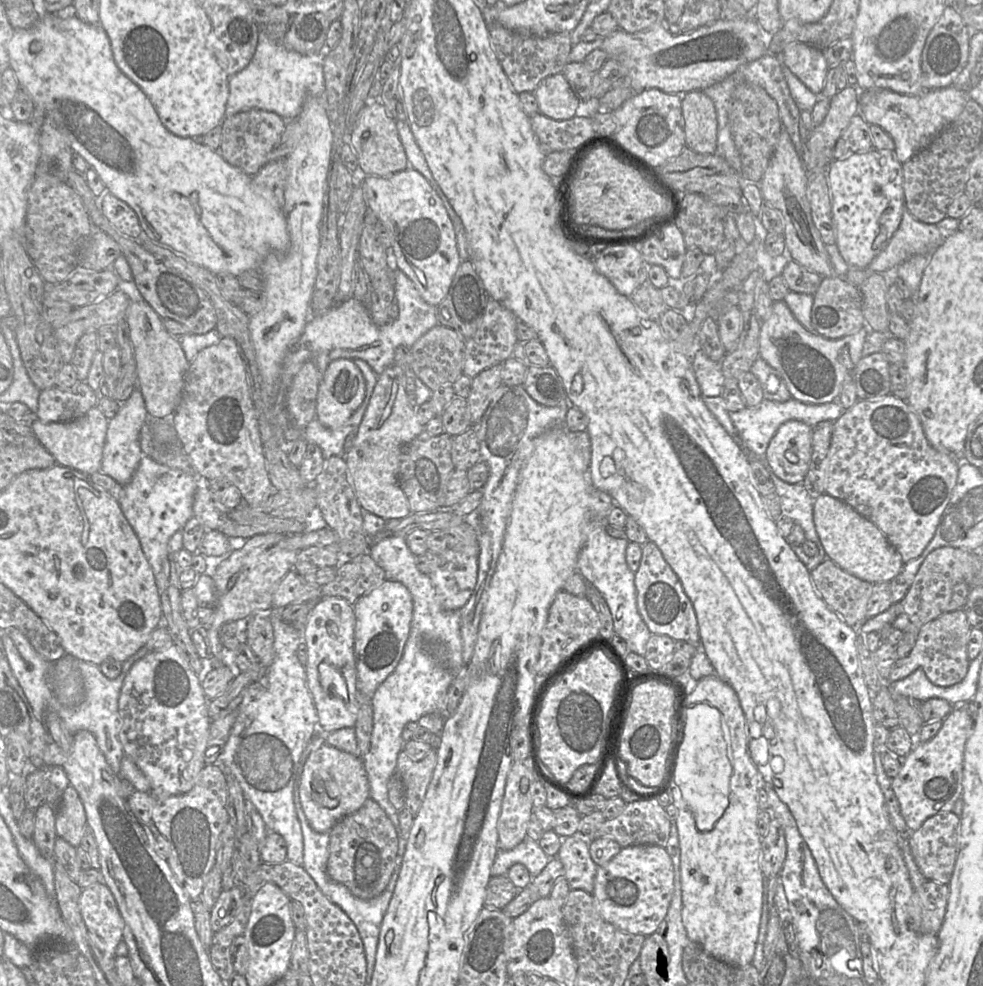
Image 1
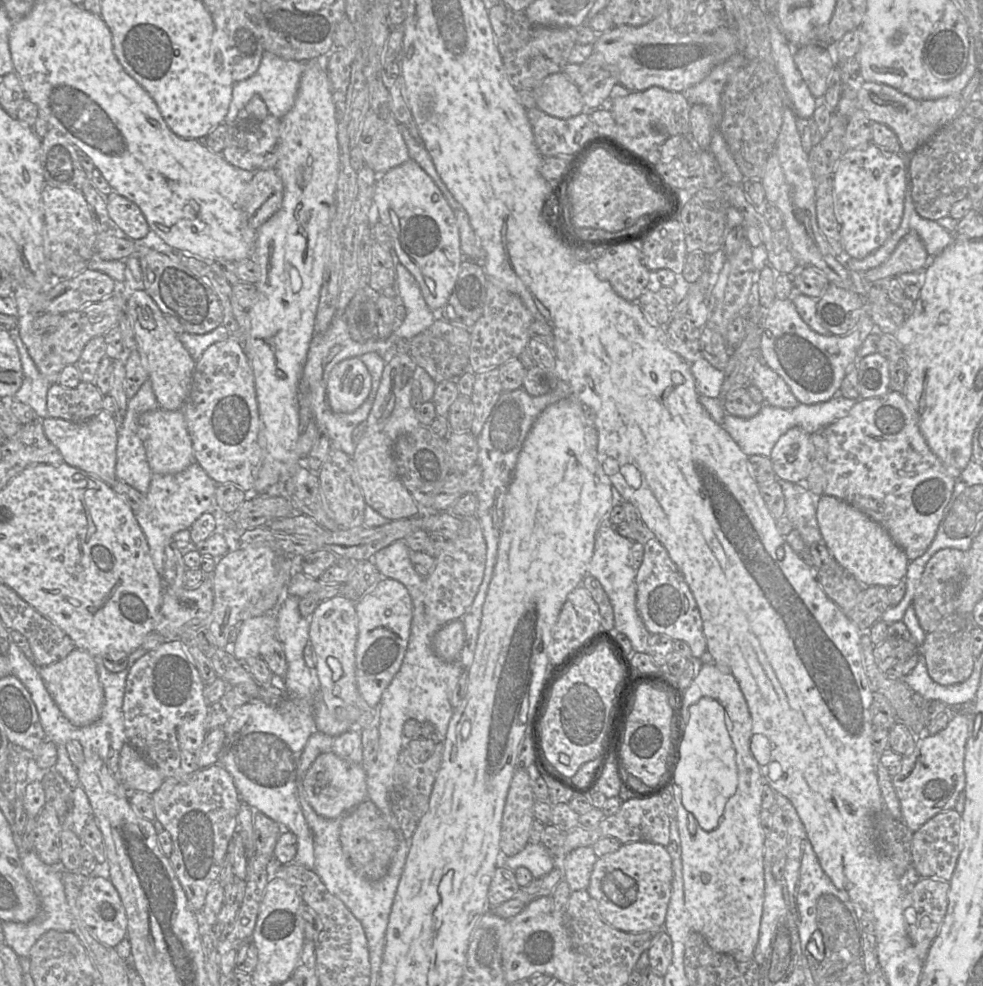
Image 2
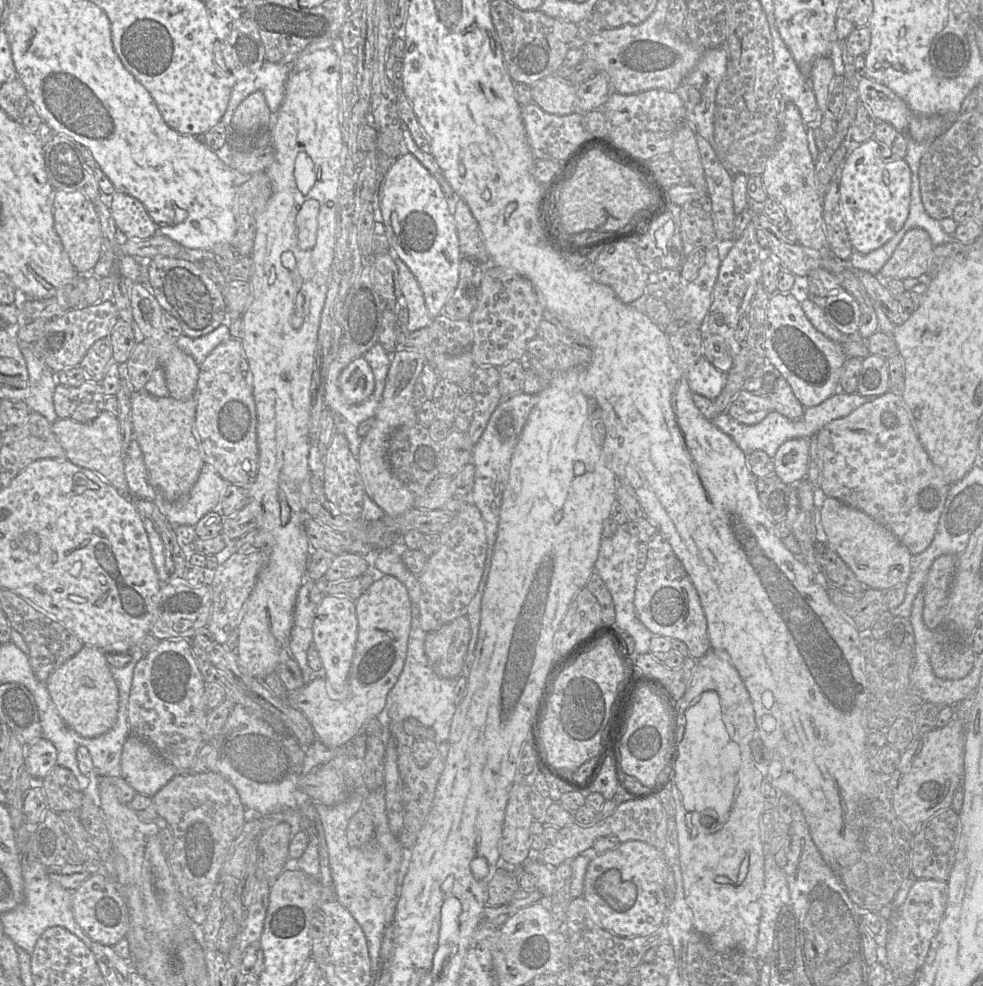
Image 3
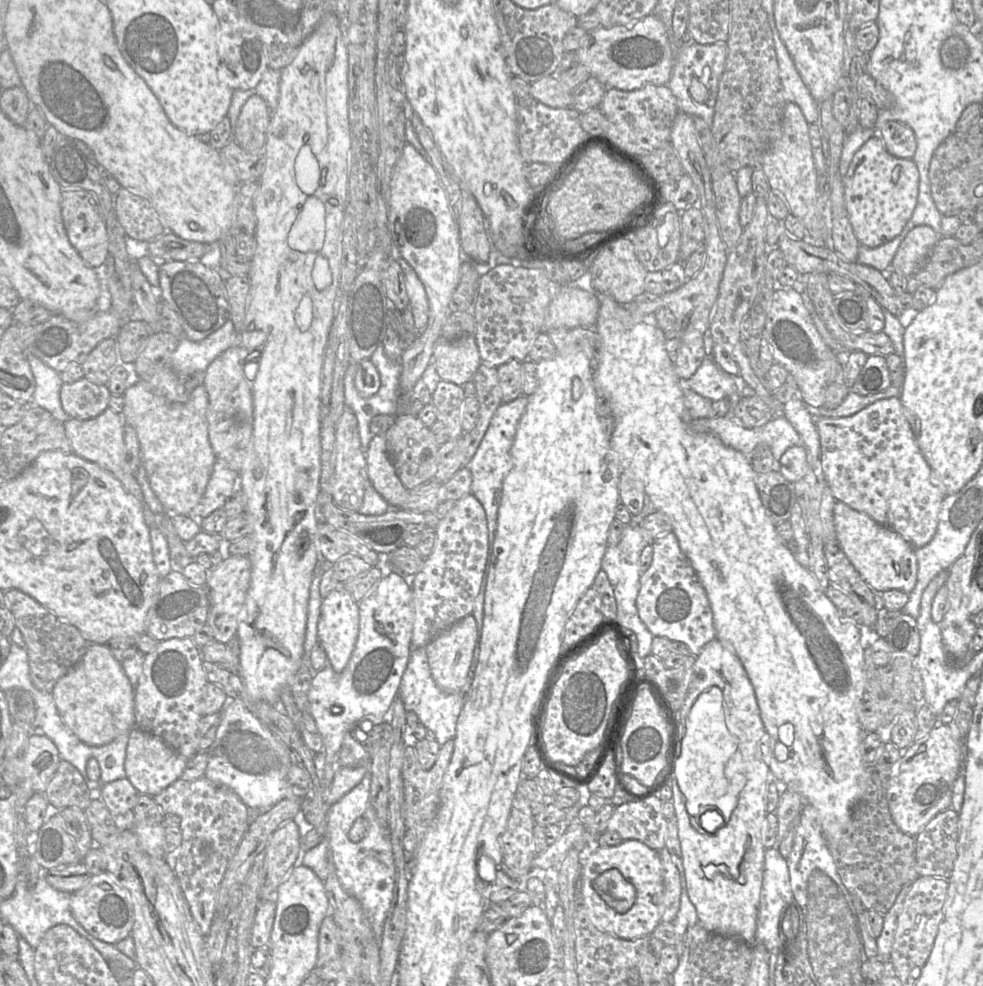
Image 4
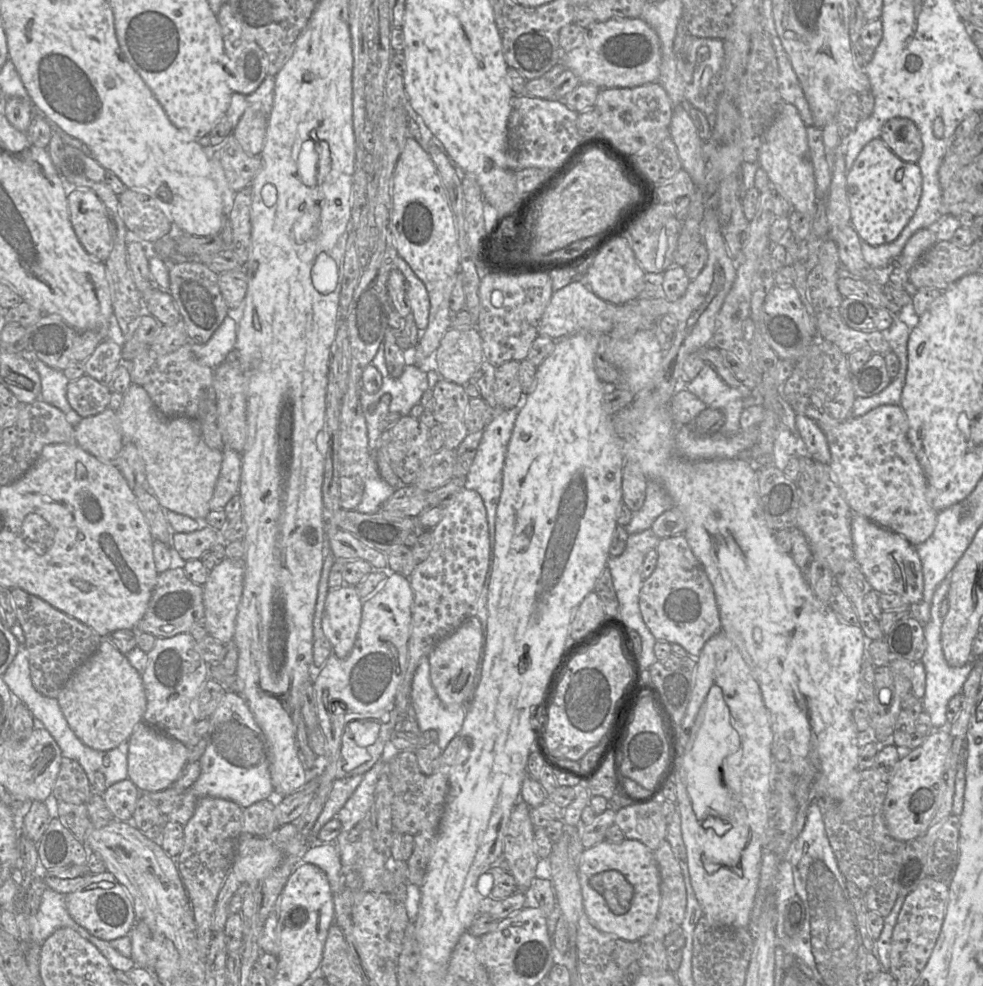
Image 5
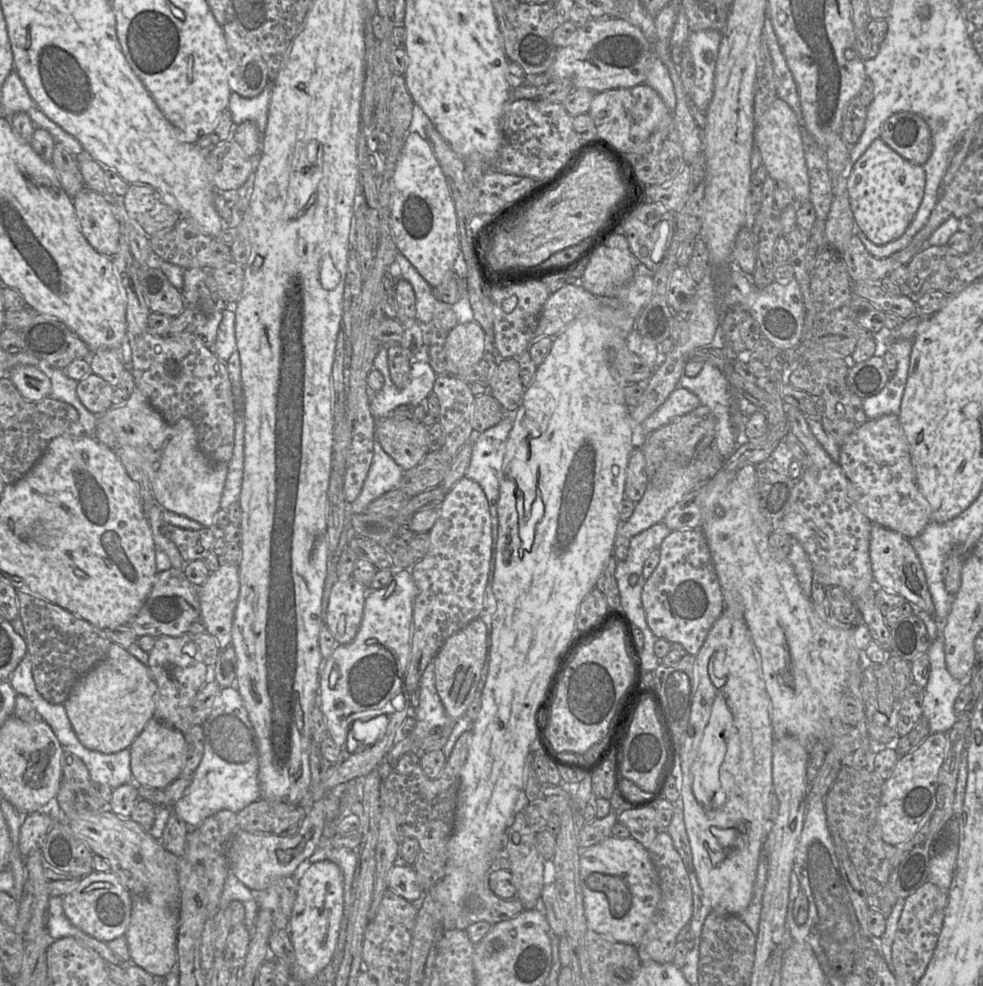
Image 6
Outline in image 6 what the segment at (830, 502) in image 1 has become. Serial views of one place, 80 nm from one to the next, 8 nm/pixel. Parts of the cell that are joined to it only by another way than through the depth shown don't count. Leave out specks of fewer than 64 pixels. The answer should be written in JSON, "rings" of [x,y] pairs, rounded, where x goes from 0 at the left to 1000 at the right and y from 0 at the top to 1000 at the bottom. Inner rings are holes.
{"rings":[[[888,531],[885,540],[884,565],[890,595],[915,602],[929,616],[951,625],[938,573],[925,547],[904,535]]]}

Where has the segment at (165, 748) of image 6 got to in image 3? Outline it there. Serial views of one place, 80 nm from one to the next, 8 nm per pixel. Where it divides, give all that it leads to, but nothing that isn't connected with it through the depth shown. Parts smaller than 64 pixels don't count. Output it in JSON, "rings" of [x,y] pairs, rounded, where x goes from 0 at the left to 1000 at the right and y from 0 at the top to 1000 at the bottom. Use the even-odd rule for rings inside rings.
{"rings":[[[131,745],[123,766],[123,788],[138,804],[156,808],[176,788],[179,780],[154,756]]]}

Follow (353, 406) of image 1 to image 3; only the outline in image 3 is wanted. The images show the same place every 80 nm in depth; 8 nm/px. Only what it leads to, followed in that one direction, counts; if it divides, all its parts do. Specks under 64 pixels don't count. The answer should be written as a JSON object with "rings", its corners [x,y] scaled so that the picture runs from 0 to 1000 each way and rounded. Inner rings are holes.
{"rings":[[[368,361],[357,366],[346,378],[345,394],[354,409],[369,408],[377,401],[380,391],[378,374]]]}

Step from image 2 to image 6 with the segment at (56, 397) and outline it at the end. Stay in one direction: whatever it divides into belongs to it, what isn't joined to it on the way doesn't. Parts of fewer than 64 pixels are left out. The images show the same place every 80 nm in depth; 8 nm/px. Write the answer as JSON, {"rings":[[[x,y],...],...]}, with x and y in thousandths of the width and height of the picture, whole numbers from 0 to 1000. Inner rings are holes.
{"rings":[[[91,379],[78,388],[78,402],[83,410],[98,422],[114,413],[116,394],[98,379]]]}

